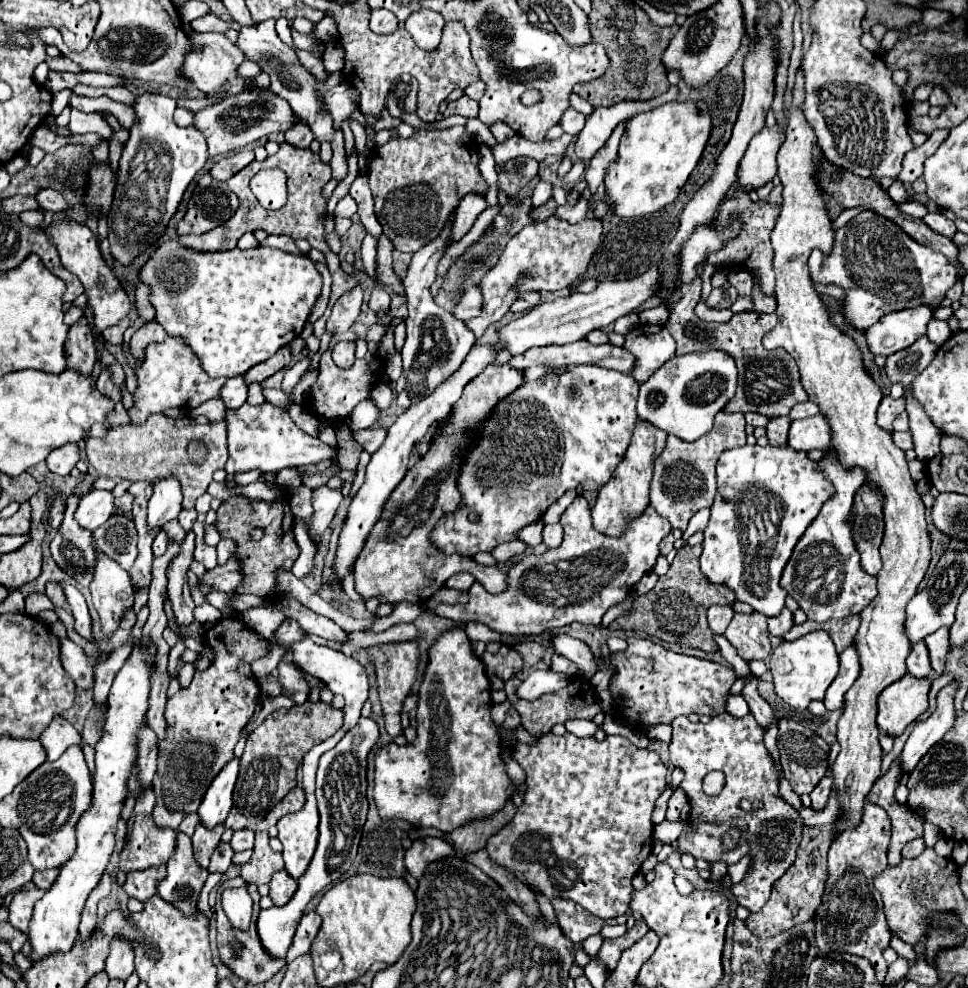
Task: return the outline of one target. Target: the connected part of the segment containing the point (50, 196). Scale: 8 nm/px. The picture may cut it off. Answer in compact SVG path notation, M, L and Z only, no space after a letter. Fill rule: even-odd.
M50 187L40 189L40 191L36 193L36 201L38 201L38 205L40 205L42 209L50 209L50 211L54 211L54 213L68 209L64 197L62 197L58 191L50 189Z

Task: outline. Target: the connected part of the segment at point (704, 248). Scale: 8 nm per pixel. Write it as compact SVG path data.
M732 221L724 233L718 233L714 227L700 227L680 249L680 279L678 283L690 283L696 277L694 267L706 261L710 251L718 251L728 237L734 237L740 231L740 221Z

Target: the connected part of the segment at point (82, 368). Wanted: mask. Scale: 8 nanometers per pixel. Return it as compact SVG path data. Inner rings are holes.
M80 321L70 327L68 341L66 341L66 351L68 351L68 367L82 373L90 375L92 367L96 363L96 349L94 349L94 339L90 333L90 327L86 321Z

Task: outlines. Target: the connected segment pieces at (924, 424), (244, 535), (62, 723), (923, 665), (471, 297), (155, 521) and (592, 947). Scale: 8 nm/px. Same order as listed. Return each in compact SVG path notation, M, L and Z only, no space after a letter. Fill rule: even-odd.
M904 393L904 397L906 397L906 413L910 417L910 433L914 437L914 451L918 459L926 463L932 457L936 457L936 453L940 453L942 431L932 425L930 417L914 399L908 397L908 393Z
M238 495L232 497L228 503L222 503L218 509L216 527L222 537L230 537L238 541L236 555L244 563L244 583L240 585L238 593L254 593L254 595L274 595L274 581L276 569L292 569L294 561L298 559L298 545L292 533L292 511L290 511L290 495L284 495L284 503L260 503L250 499L240 499ZM254 527L264 529L262 541L252 541L250 531Z
M54 717L52 719L48 729L40 735L40 743L44 745L50 761L56 761L70 745L82 747L80 733L62 717Z
M924 641L912 645L906 665L908 673L914 677L932 677L932 667L928 665L928 649L924 649Z
M472 285L468 287L468 291L462 295L460 303L456 305L454 309L454 315L462 321L468 321L472 317L478 317L480 315L480 309L482 309L482 289L478 285Z
M174 477L162 479L154 485L154 493L148 501L148 529L162 531L164 525L178 517L182 511L180 483Z
M592 935L592 937L588 937L584 943L582 943L582 947L584 947L584 951L588 953L588 957L592 957L592 959L596 959L598 957L598 951L600 951L600 947L602 947L602 935Z

